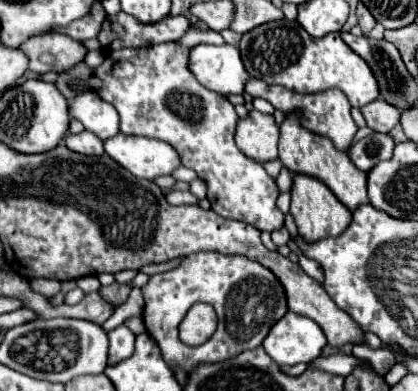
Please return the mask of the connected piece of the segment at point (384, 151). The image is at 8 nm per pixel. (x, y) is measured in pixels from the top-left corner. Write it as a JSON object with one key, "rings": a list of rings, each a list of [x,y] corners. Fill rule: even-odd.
{"rings":[[[371,133],[349,149],[349,157],[361,171],[369,171],[377,163],[387,161],[393,155],[393,149],[395,139],[389,133]]]}

